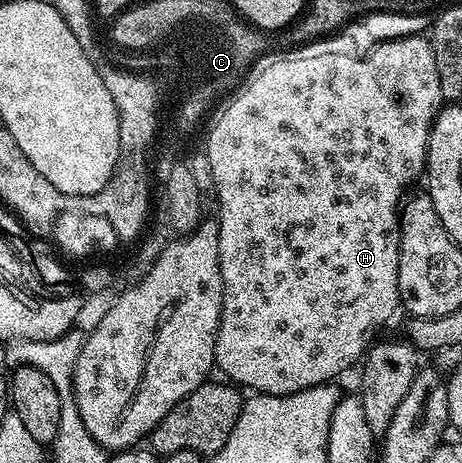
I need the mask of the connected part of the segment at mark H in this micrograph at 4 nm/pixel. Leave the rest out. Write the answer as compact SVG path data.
M415 36L400 39L390 39L376 46L367 55L360 58L354 56L340 56L327 53L327 57L285 60L281 63L274 63L269 56L264 56L252 66L246 81L227 99L228 107L216 118L216 123L208 130L208 147L206 153L210 160L210 172L212 173L212 190L216 198L220 201L220 218L218 217L218 260L220 261L220 271L222 272L222 316L220 317L220 327L216 337L216 366L221 370L223 377L229 383L237 387L245 388L249 386L249 391L257 394L296 394L300 390L305 390L311 386L323 386L336 380L343 370L348 370L352 365L359 363L365 357L370 343L373 341L372 333L376 326L383 322L388 322L396 314L396 309L401 309L400 293L398 292L398 252L400 251L400 216L399 209L402 199L405 197L404 186L425 173L428 160L428 133L432 130L432 121L435 120L438 111L442 106L440 89L438 88L438 72L434 68L434 52L431 41L424 36Z

